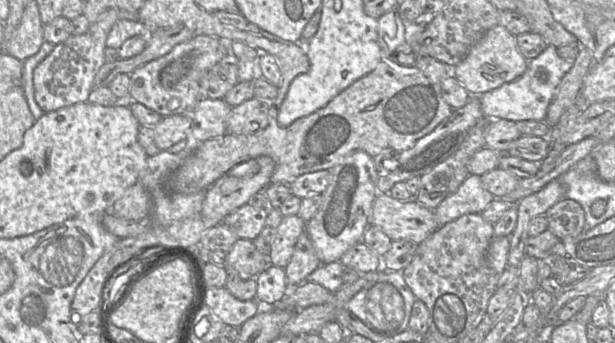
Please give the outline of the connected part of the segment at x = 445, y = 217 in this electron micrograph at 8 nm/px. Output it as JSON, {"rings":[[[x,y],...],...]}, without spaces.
{"rings":[[[469,175],[457,191],[446,197],[435,209],[438,227],[469,213],[479,213],[495,199],[482,184],[481,176]]]}

